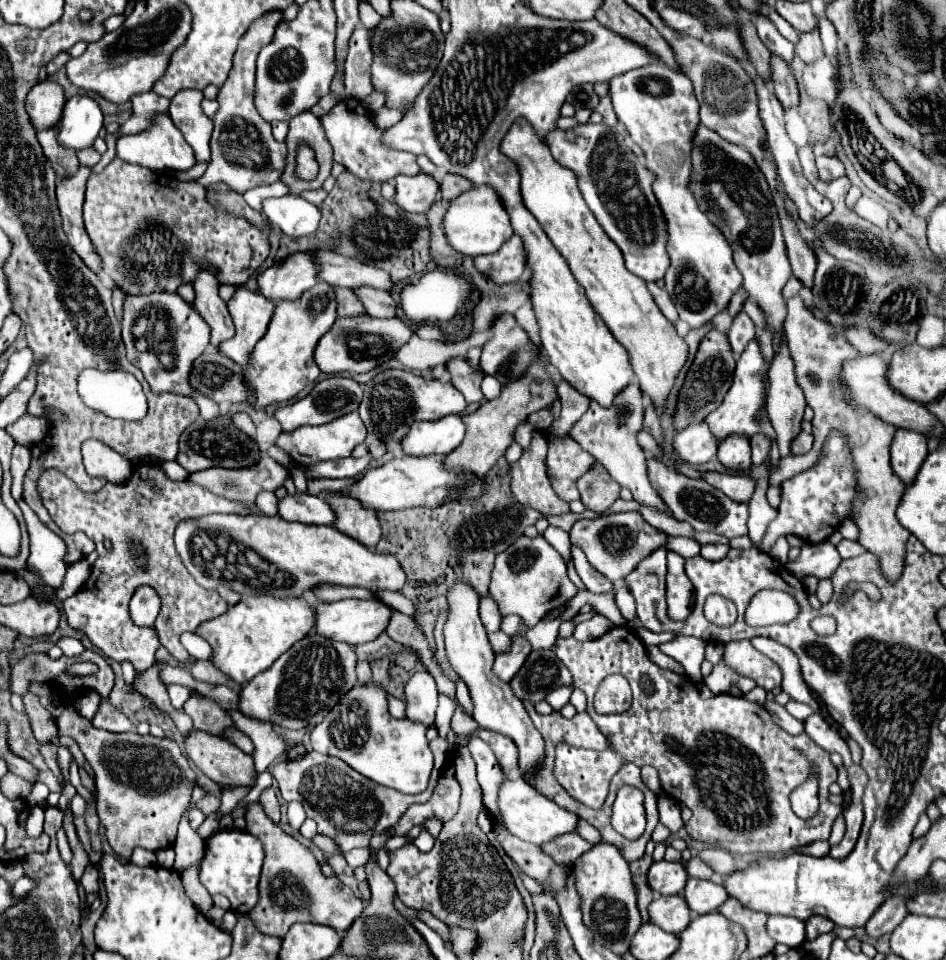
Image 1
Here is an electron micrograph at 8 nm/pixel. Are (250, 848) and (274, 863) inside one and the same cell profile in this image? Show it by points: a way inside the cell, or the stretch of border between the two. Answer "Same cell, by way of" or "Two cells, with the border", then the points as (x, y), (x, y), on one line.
Two cells, with the border (247, 830), (260, 839), (265, 851), (265, 859), (259, 880), (259, 899), (255, 907), (248, 914)

